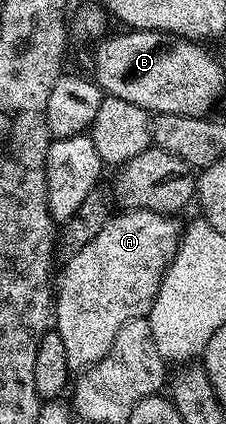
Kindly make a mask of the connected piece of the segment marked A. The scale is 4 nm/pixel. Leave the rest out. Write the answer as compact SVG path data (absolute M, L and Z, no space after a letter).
M125 209L120 213L122 215L114 214L109 218L107 225L103 225L103 229L97 236L91 237L87 245L76 248L70 254L73 256L66 261L62 271L60 268L59 278L55 283L55 330L59 337L63 337L67 365L73 373L84 373L100 359L104 359L111 345L115 345L119 329L123 329L127 321L148 316L165 271L177 251L179 226L177 227L176 218L136 209Z

